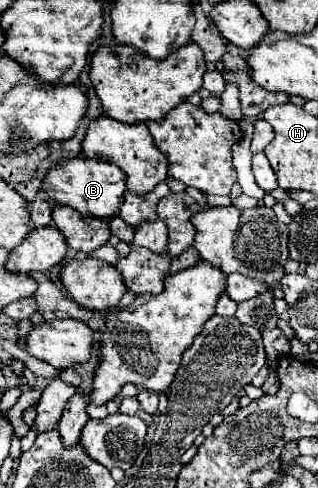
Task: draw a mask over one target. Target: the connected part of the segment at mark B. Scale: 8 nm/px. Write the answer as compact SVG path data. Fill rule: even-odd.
M76 156L70 160L68 158L58 160L44 176L42 190L46 192L46 198L50 202L70 206L84 216L112 218L118 214L120 204L124 202L126 182L124 182L124 172L118 166L112 166L112 162L104 162L102 158Z

